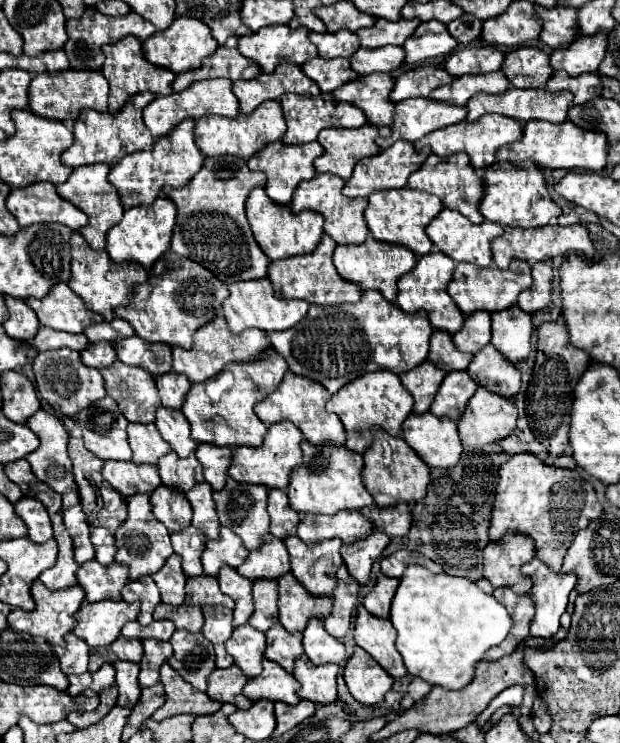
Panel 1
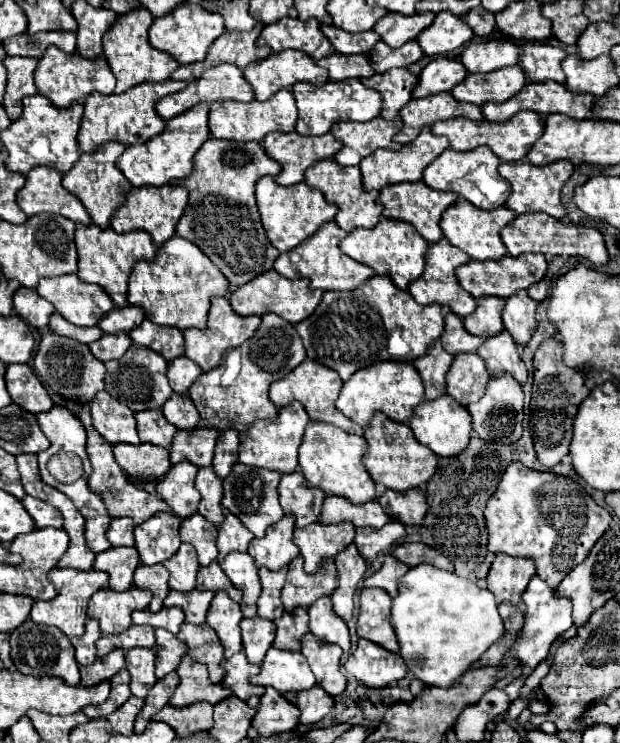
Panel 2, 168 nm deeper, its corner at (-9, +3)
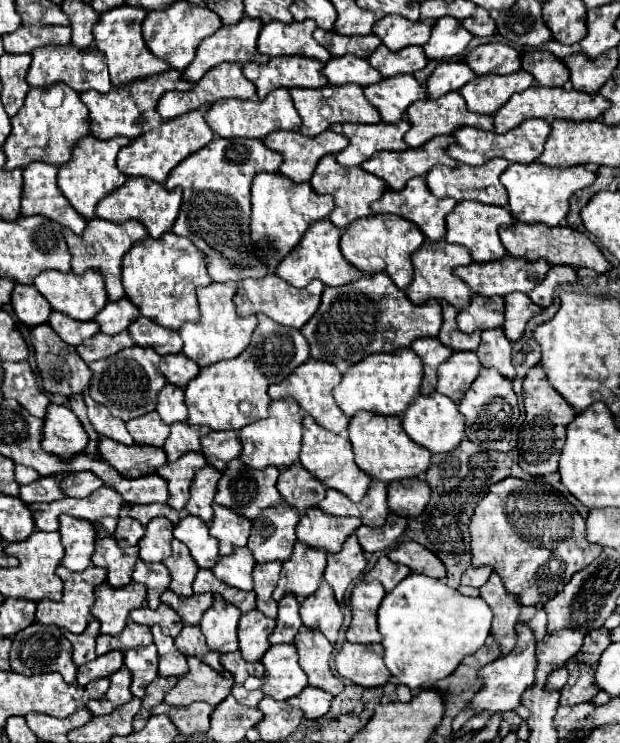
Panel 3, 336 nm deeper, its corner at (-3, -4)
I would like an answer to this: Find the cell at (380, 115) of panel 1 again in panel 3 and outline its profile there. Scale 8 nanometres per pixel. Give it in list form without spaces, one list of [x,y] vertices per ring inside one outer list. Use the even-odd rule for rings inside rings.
[[[393,75],[389,79],[383,79],[381,83],[365,87],[365,97],[379,109],[381,119],[385,123],[393,123],[393,121],[399,121],[405,115],[405,109],[411,103],[415,103],[417,99],[425,99],[427,97],[427,89],[413,75]]]

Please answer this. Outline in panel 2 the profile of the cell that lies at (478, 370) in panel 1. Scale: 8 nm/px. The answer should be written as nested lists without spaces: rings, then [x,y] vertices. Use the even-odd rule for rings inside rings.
[[[505,330],[499,332],[495,338],[487,338],[477,350],[477,354],[485,360],[485,366],[493,378],[511,374],[521,386],[525,384],[527,368],[517,354],[517,346],[511,334],[507,334]]]

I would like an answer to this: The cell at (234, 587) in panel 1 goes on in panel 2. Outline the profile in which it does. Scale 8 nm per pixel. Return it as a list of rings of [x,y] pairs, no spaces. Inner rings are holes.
[[[231,552],[223,560],[221,568],[227,574],[227,578],[233,582],[233,586],[243,592],[243,600],[241,600],[243,618],[255,618],[257,598],[261,594],[261,582],[253,558],[243,552]]]

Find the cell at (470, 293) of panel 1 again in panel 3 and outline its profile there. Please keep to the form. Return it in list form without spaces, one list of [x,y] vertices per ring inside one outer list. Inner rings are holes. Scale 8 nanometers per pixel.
[[[505,255],[503,259],[497,259],[497,261],[491,261],[491,263],[469,263],[465,267],[457,267],[453,269],[453,273],[457,277],[461,277],[473,293],[479,293],[479,295],[487,295],[487,297],[493,297],[493,295],[509,295],[513,291],[521,291],[521,293],[531,293],[535,289],[537,283],[541,283],[545,279],[549,271],[549,263],[547,261],[527,261],[527,259],[515,259],[511,255]]]

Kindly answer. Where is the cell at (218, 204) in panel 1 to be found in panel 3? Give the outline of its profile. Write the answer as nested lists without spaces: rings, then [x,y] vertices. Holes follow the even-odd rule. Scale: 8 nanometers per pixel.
[[[215,137],[201,153],[187,157],[169,179],[183,189],[183,205],[173,225],[173,233],[191,239],[191,243],[209,257],[209,275],[213,281],[259,279],[269,273],[257,261],[253,247],[249,251],[249,215],[251,215],[251,181],[261,171],[279,171],[281,153],[271,151],[259,139],[219,139]]]

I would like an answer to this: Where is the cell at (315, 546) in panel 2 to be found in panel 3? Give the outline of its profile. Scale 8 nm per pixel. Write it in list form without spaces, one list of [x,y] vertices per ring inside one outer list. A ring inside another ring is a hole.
[[[313,507],[309,509],[309,513],[301,515],[297,523],[297,539],[311,547],[337,553],[343,541],[353,535],[357,527],[361,527],[361,521],[357,517],[333,517],[319,507]]]

